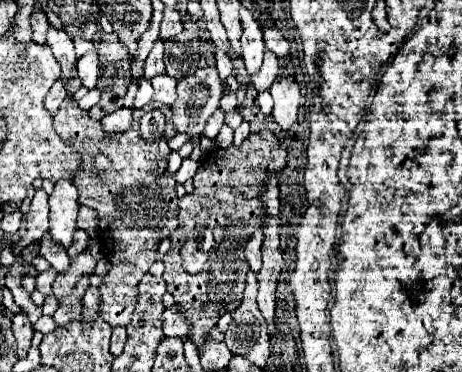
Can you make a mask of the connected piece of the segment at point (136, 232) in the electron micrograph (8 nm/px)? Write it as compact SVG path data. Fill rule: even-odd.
M68 102L68 116L56 116L54 118L54 128L56 132L62 130L70 130L70 144L72 148L80 154L82 162L78 166L78 172L74 174L74 186L80 192L80 204L94 208L98 212L100 218L100 238L106 242L106 258L112 264L110 272L106 274L106 280L100 288L100 316L104 322L108 322L110 326L126 326L130 322L132 310L136 306L136 286L140 282L140 278L148 272L148 268L152 266L152 262L158 256L158 244L160 240L168 238L176 228L178 228L178 196L176 196L176 180L172 176L166 176L166 172L162 174L158 168L160 158L168 158L170 156L170 146L168 146L168 138L156 140L156 142L146 142L142 140L140 133L140 120L146 111L144 109L132 109L132 126L126 132L118 132L118 134L106 134L100 130L100 124L92 118L88 118L88 114L84 110L80 110L76 106L76 102ZM96 154L106 154L112 160L112 166L106 174L102 176L94 176L92 174L92 160Z

